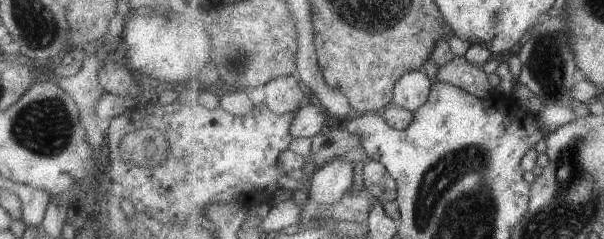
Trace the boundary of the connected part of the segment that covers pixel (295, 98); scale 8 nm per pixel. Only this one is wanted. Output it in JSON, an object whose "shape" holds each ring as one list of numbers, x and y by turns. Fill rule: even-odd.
{"shape":[[298,75,282,76,264,86,266,99,264,102,278,114,298,112,307,103,306,90]]}

